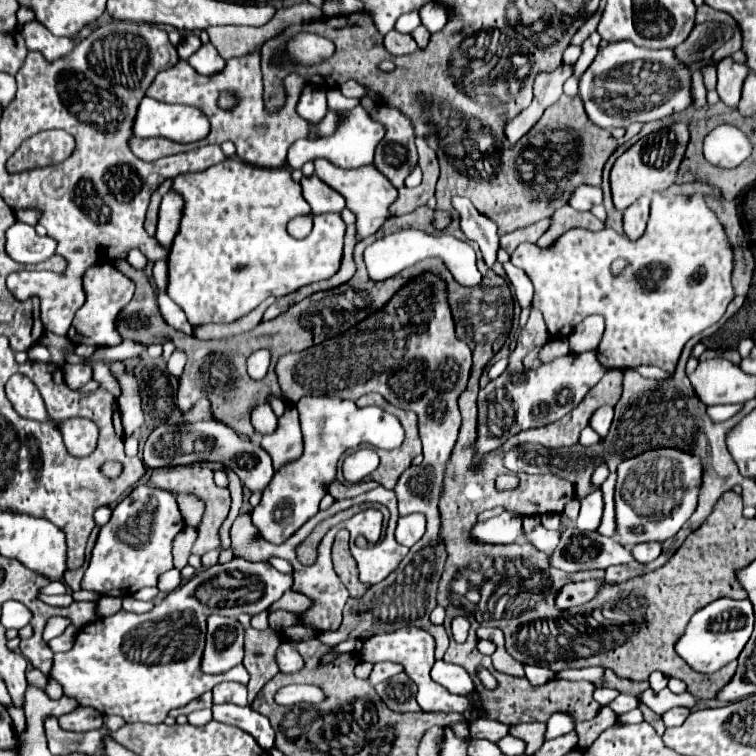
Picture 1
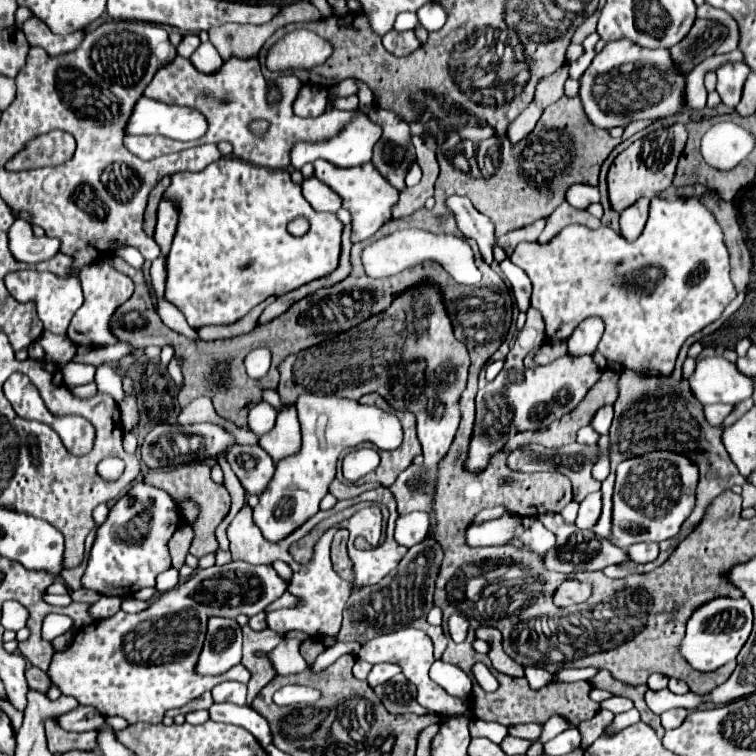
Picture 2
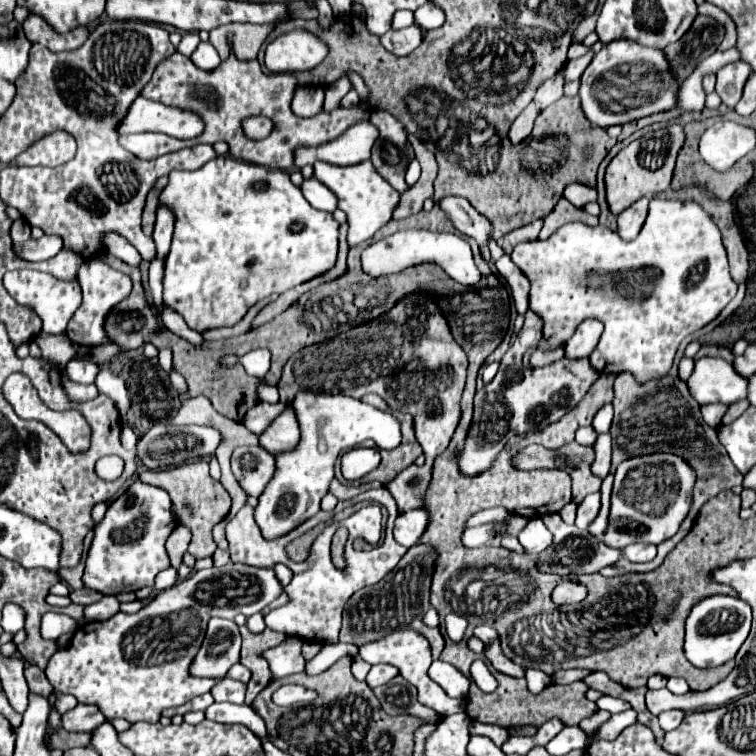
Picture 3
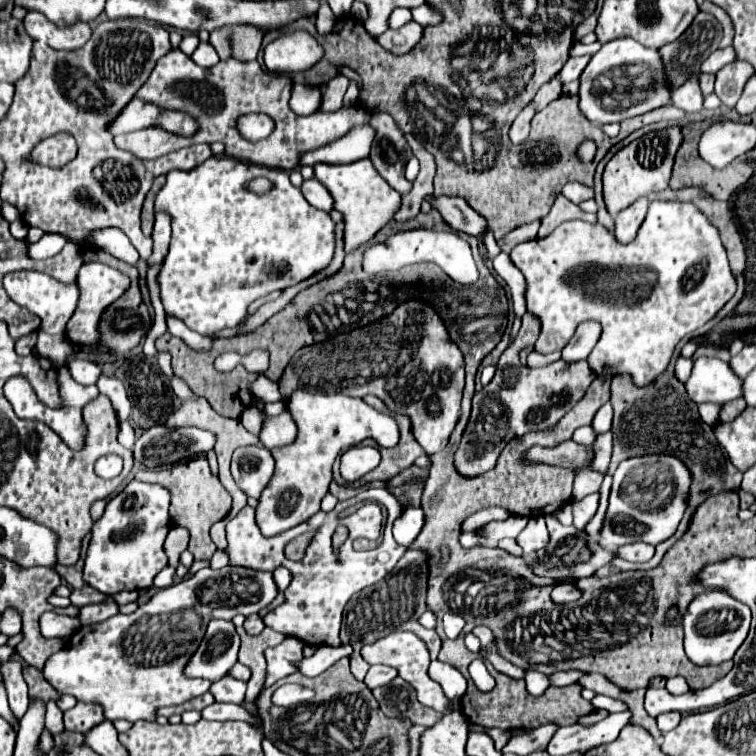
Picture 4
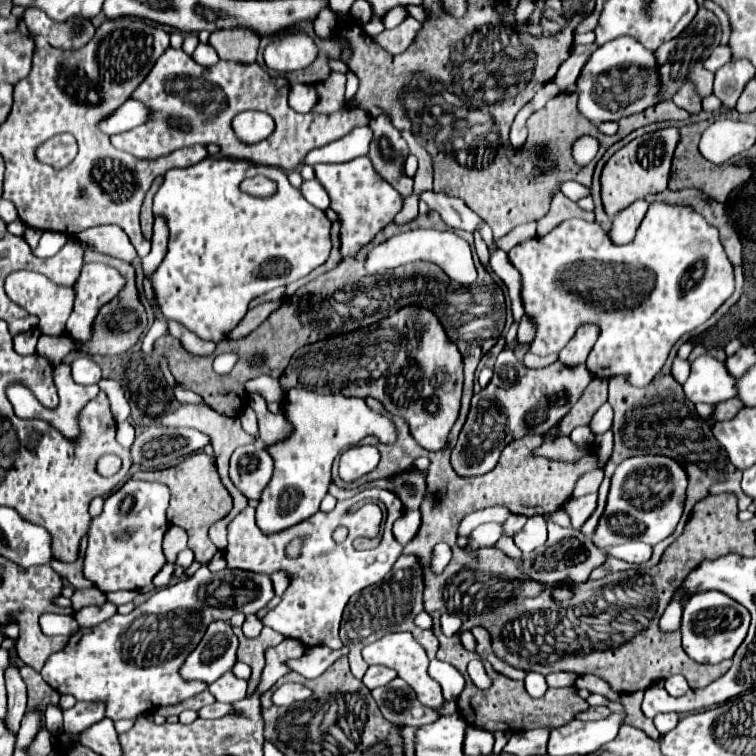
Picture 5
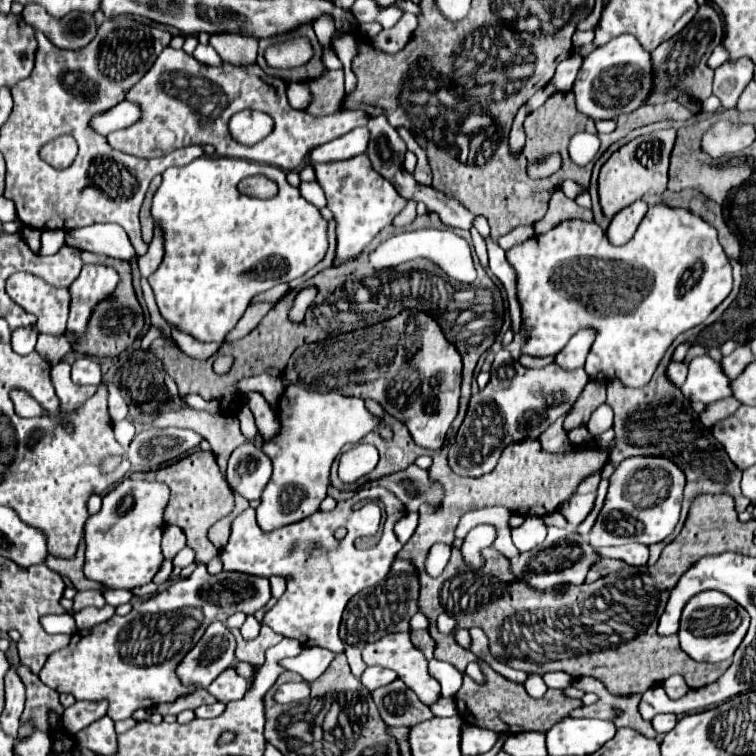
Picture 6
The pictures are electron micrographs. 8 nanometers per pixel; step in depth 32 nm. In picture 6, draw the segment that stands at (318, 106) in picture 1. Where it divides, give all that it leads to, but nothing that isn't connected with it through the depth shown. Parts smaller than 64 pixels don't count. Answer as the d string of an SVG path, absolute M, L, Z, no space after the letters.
M288 84L288 100L290 100L290 104L294 106L294 108L298 108L298 110L304 110L306 106L308 106L308 102L310 102L310 92L308 92L308 88L304 86L304 84Z

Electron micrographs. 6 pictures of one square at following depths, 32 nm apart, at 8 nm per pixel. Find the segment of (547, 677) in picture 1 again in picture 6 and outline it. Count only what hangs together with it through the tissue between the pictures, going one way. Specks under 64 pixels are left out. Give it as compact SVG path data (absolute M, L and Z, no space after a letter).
M530 674L528 680L526 680L526 684L524 684L524 688L526 688L526 692L528 692L530 696L534 696L534 698L544 696L546 690L548 690L548 686L544 684L544 680L542 680L538 674Z

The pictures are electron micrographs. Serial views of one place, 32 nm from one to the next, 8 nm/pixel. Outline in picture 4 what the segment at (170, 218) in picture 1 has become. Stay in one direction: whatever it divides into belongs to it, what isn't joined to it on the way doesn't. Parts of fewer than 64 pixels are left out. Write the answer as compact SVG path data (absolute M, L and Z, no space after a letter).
M162 212L156 214L152 240L154 240L154 248L152 248L150 258L146 258L148 268L152 268L154 264L160 264L166 258L166 252L168 252L168 244L170 244L170 218L166 214L162 214Z

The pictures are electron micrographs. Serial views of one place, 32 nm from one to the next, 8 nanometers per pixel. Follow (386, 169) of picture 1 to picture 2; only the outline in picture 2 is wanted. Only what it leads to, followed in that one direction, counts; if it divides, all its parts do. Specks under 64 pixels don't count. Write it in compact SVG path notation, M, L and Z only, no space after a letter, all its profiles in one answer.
M368 108L366 114L382 128L382 138L374 146L372 164L396 190L404 190L404 176L416 158L408 124L394 112L382 108Z

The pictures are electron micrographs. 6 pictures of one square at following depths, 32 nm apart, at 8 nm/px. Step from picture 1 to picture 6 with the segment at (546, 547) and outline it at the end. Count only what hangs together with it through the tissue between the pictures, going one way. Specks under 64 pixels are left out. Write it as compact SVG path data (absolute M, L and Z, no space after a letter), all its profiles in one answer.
M526 516L524 524L512 530L514 546L520 552L526 552L526 550L540 546L544 538L546 538L546 524L542 522L540 516Z

